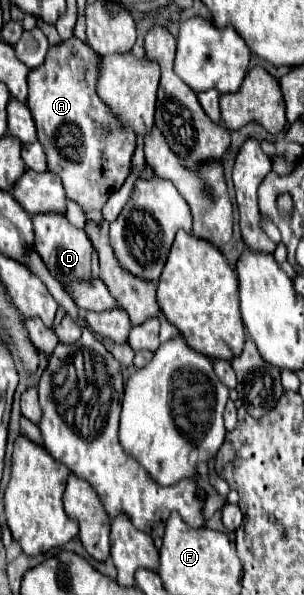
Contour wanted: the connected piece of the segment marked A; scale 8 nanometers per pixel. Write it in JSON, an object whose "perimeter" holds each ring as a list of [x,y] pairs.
{"perimeter":[[[69,38],[61,44],[55,44],[49,48],[45,62],[39,68],[33,68],[29,72],[29,100],[27,106],[33,114],[35,128],[37,128],[37,140],[41,142],[45,156],[47,156],[47,168],[49,172],[57,174],[63,182],[63,188],[67,192],[67,198],[75,200],[85,212],[87,210],[101,210],[103,204],[109,200],[113,192],[117,192],[131,170],[131,156],[135,152],[135,136],[127,132],[117,120],[107,112],[107,106],[97,96],[97,66],[101,56],[93,52],[85,42],[77,38]]]}

